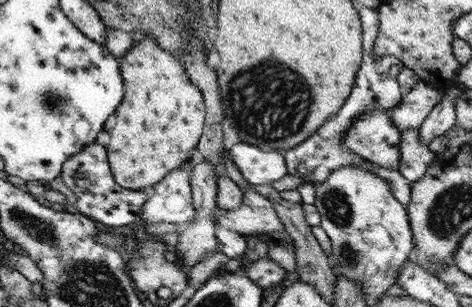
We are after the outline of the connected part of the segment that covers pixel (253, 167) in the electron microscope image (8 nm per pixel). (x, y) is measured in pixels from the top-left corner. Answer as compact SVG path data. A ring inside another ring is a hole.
M243 142L229 147L228 154L243 179L251 186L270 184L287 173L282 152L262 150Z

